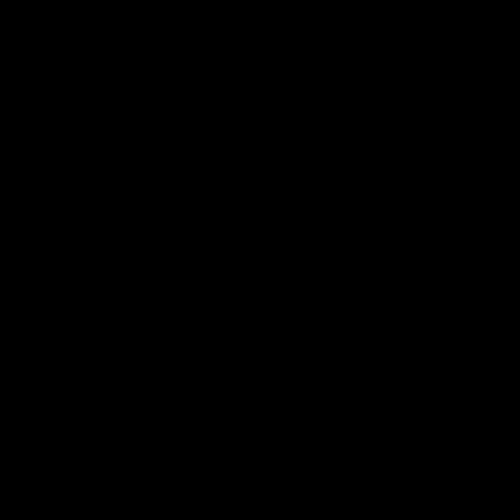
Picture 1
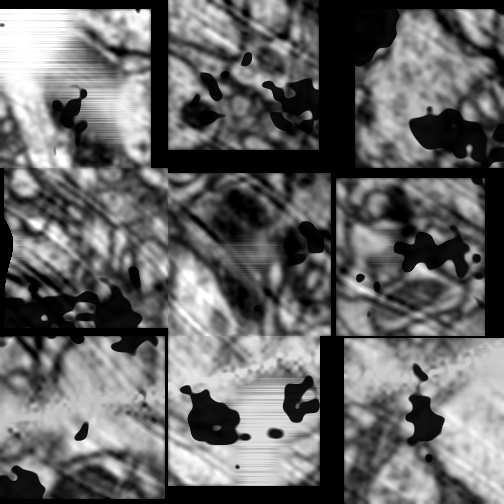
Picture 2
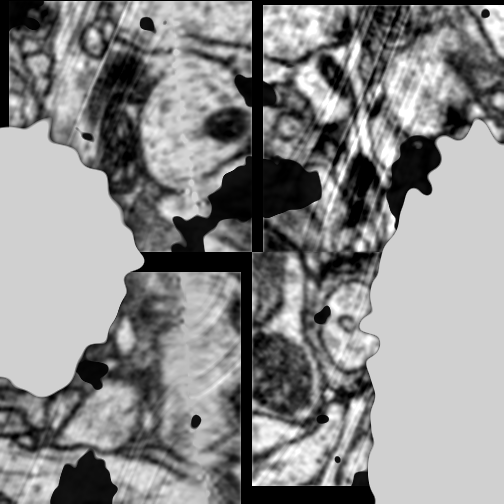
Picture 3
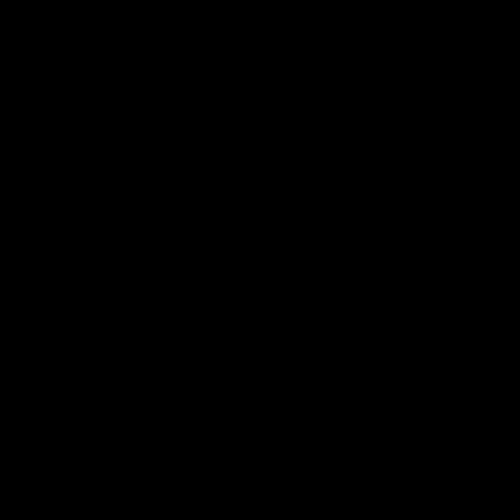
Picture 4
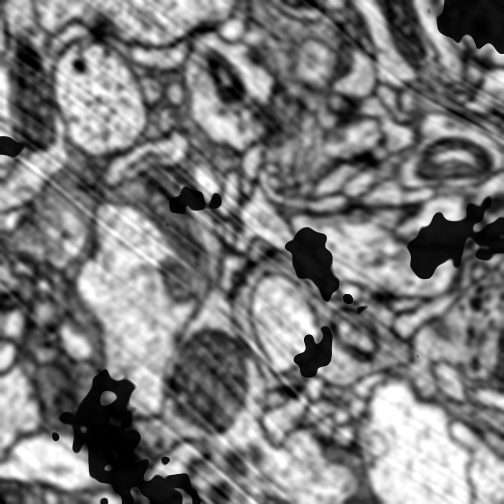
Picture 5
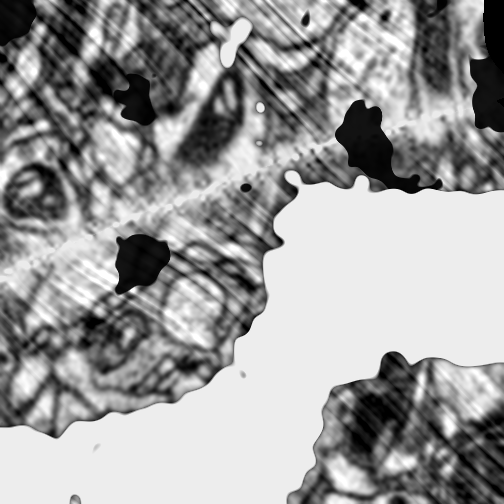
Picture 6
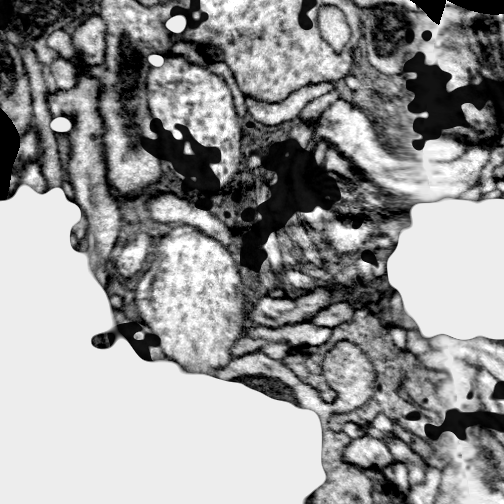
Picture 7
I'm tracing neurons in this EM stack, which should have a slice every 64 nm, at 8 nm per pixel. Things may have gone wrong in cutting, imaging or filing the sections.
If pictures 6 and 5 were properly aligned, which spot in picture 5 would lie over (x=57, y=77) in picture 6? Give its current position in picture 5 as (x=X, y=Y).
(x=425, y=77)

